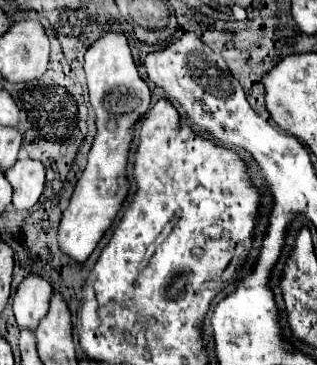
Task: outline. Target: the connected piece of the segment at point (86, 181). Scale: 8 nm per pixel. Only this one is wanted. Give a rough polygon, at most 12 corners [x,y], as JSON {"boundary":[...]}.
{"boundary":[[122,33],[84,55],[98,131],[58,227],[90,257],[126,199],[150,89]]}

